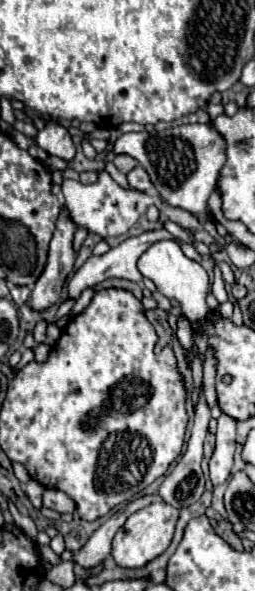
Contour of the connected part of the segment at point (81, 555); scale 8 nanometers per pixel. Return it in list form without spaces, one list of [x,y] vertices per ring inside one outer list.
[[[155,493],[155,495],[143,495],[143,497],[135,499],[135,501],[131,501],[129,505],[125,505],[123,509],[115,511],[115,513],[105,521],[105,525],[101,525],[101,527],[91,535],[91,539],[85,543],[85,547],[83,547],[81,551],[77,551],[77,553],[73,553],[73,555],[71,555],[69,551],[63,551],[63,553],[59,555],[61,561],[77,561],[77,563],[81,563],[85,569],[93,569],[95,565],[103,563],[103,561],[109,557],[109,553],[111,553],[113,535],[115,535],[117,529],[125,523],[125,519],[127,519],[131,513],[135,513],[135,511],[147,507],[147,505],[153,503],[153,501],[161,501],[161,497],[159,497],[157,493]]]

